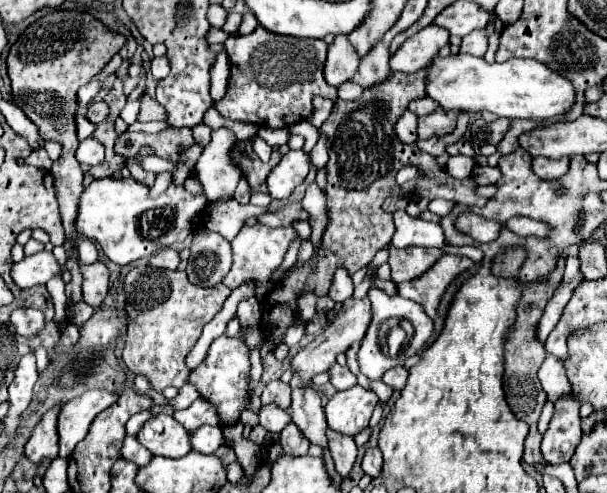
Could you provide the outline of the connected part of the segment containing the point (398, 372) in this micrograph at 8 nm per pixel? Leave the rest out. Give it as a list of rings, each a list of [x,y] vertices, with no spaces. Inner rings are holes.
[[[395,366],[383,375],[382,381],[394,390],[401,391],[407,382],[407,370],[403,366]]]

